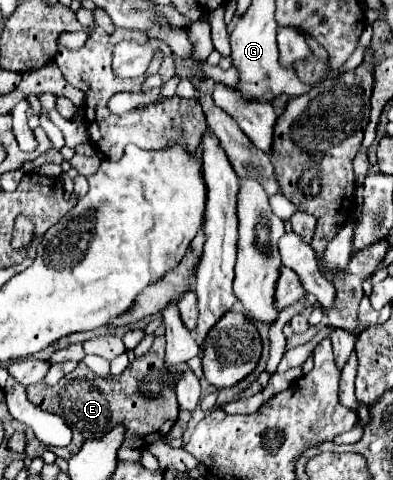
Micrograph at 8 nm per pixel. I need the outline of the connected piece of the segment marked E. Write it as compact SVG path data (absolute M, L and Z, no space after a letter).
M165 336L156 337L148 355L134 359L134 363L128 365L126 371L116 379L112 379L112 377L102 379L96 373L92 373L86 367L86 363L78 363L78 367L72 373L68 373L56 387L48 387L44 383L28 387L28 399L32 403L36 403L40 409L62 417L74 433L72 443L68 447L56 449L58 457L68 461L74 453L80 451L80 447L82 447L82 443L86 443L86 439L100 439L106 431L112 431L116 425L122 425L126 429L122 443L126 447L134 447L134 449L142 449L158 439L164 439L170 433L172 425L178 419L178 401L176 401L174 393L164 395L162 399L158 399L154 403L144 403L144 399L138 395L140 379L148 373L148 369L162 365L164 345L166 345Z

